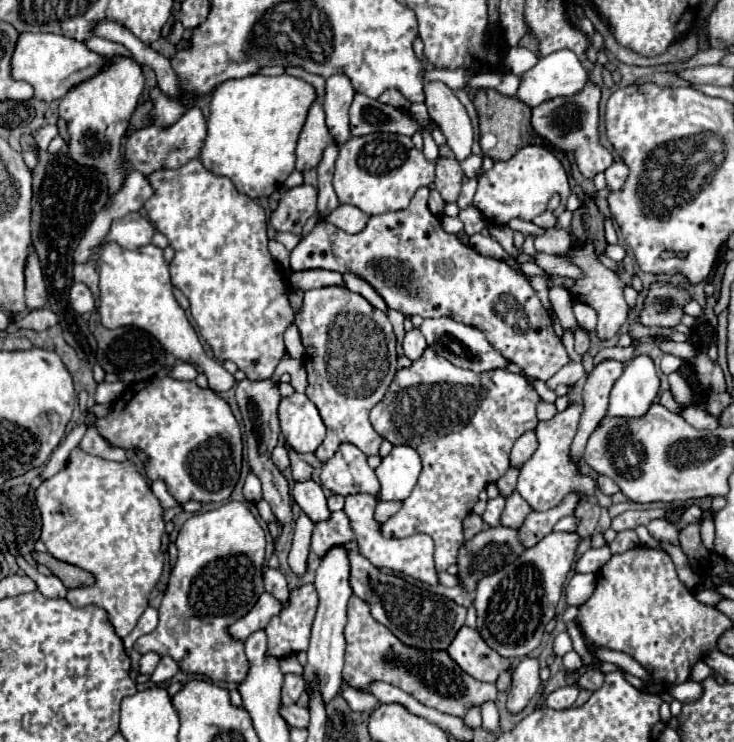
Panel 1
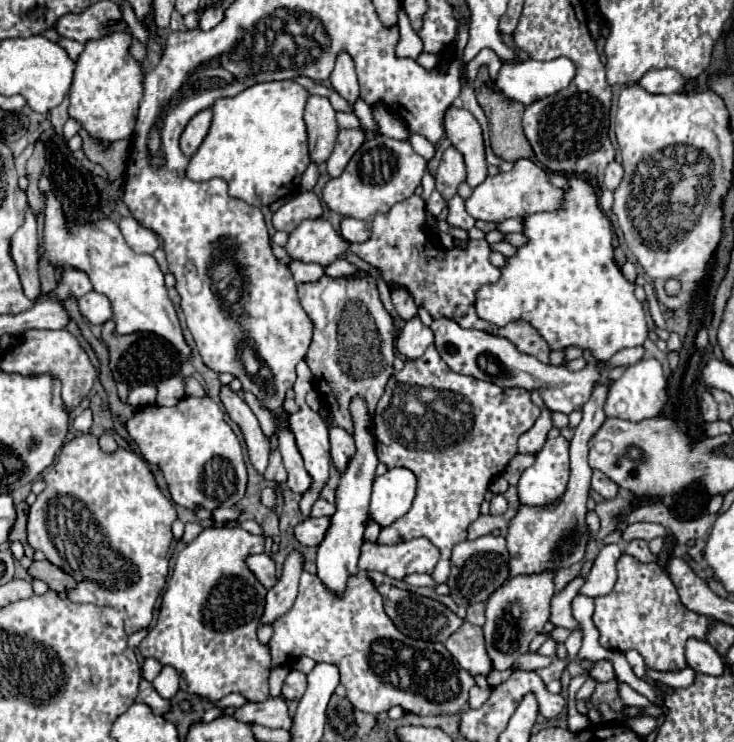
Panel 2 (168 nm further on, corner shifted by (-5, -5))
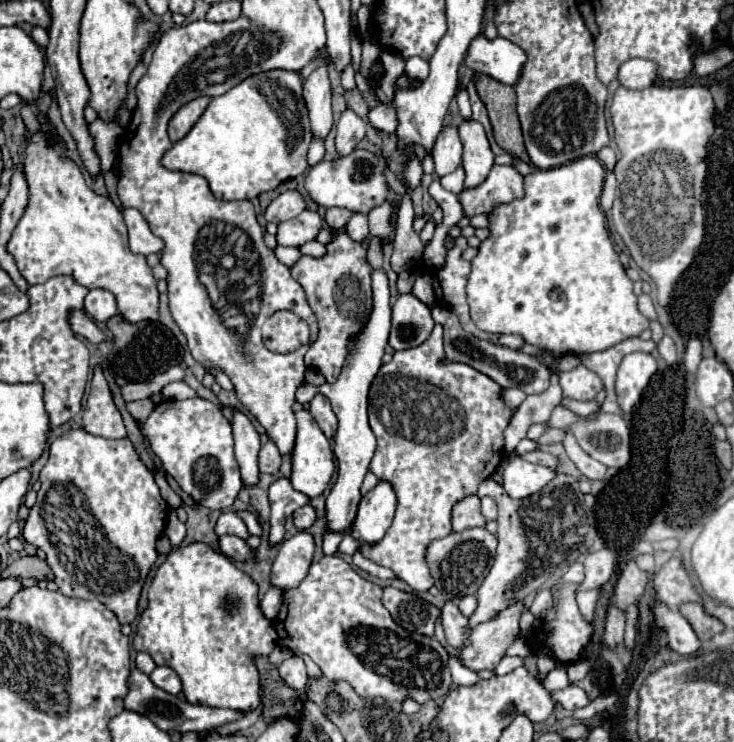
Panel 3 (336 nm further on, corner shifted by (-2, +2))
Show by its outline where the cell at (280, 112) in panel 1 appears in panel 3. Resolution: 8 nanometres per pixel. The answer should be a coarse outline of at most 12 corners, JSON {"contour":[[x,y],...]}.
{"contour":[[293,71],[213,97],[165,153],[217,199],[301,175],[313,139]]}

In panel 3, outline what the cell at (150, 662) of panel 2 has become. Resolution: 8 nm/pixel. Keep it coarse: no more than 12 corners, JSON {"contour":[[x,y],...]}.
{"contour":[[139,653],[137,669],[147,675],[157,667],[151,655]]}

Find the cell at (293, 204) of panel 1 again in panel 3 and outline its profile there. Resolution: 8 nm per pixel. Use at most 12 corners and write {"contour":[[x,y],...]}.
{"contour":[[285,191],[265,211],[269,223],[279,225],[305,209],[299,191]]}

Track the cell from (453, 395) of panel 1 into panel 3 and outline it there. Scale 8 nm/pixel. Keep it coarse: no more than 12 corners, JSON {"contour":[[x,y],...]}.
{"contour":[[443,327],[369,391],[397,511],[361,555],[431,589],[427,545],[501,465],[517,409]]}

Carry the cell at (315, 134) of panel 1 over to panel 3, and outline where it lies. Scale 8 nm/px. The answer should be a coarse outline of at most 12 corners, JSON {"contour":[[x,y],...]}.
{"contour":[[319,67],[303,83],[313,137],[333,127],[331,85]]}

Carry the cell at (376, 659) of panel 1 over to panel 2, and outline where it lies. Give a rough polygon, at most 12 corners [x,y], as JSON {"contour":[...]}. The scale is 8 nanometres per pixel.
{"contour":[[310,572],[274,624],[272,666],[338,666],[354,708],[468,706],[474,678],[404,636],[366,576]]}

